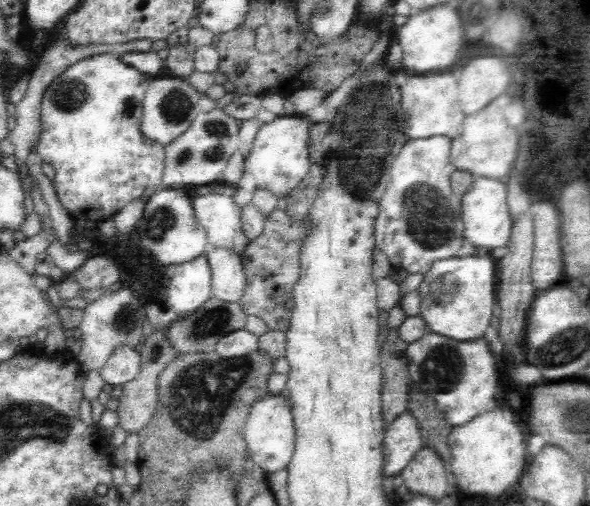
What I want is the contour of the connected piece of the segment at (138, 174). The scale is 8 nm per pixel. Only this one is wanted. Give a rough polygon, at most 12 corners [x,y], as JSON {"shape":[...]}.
{"shape":[[102,53],[47,87],[33,150],[75,222],[162,186],[148,75]]}

